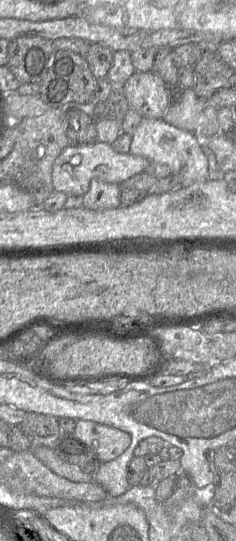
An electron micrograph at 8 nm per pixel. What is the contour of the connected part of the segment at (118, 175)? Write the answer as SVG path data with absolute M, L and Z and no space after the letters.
M97 141L86 146L68 145L53 163L52 182L56 192L83 197L92 179L121 185L131 177L149 171L151 165L151 161L143 156L117 152L112 144Z

